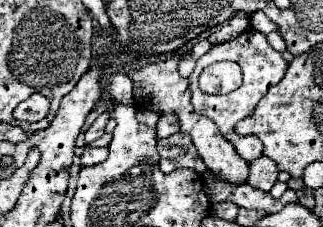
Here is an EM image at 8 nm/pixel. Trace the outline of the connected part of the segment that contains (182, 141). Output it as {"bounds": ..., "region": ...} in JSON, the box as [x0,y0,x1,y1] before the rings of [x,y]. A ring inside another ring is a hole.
{"bounds":[157,131,207,173],"region":[[[181,131],[167,139],[159,139],[157,151],[159,151],[159,167],[165,173],[171,173],[179,167],[189,167],[197,173],[203,173],[207,169],[203,159],[197,155],[197,149],[193,147],[189,135],[181,133]]]}

